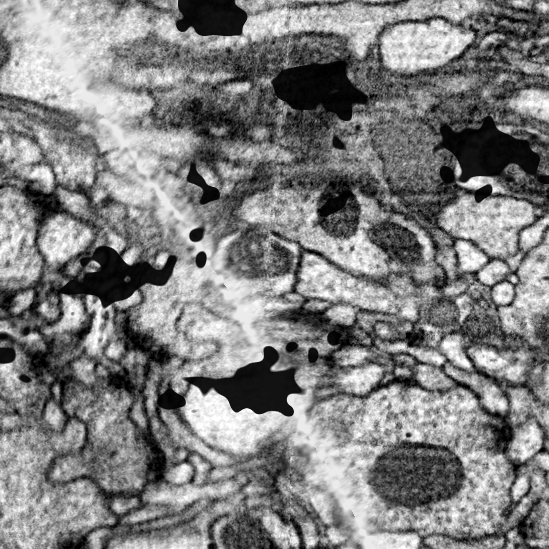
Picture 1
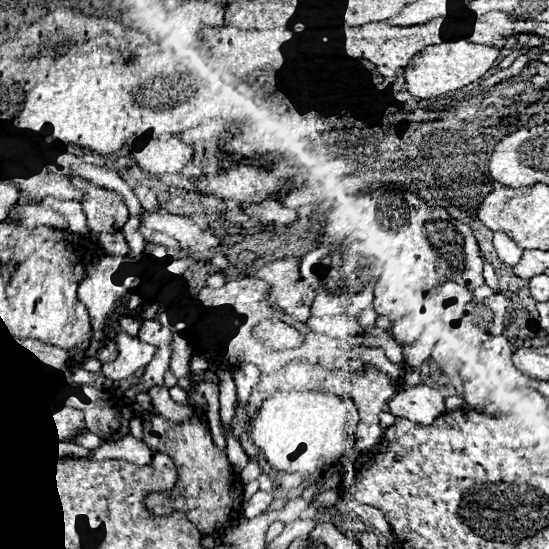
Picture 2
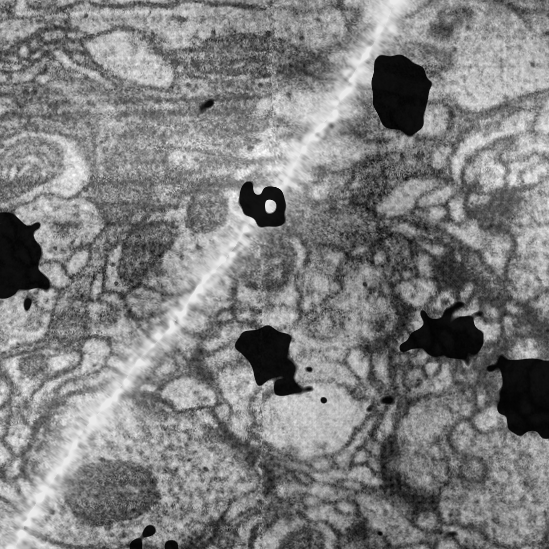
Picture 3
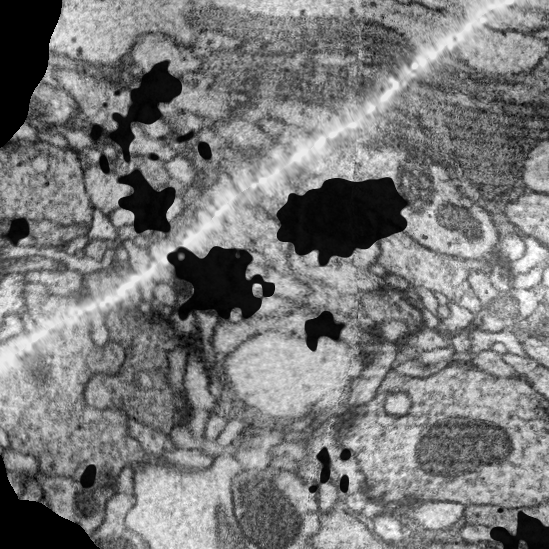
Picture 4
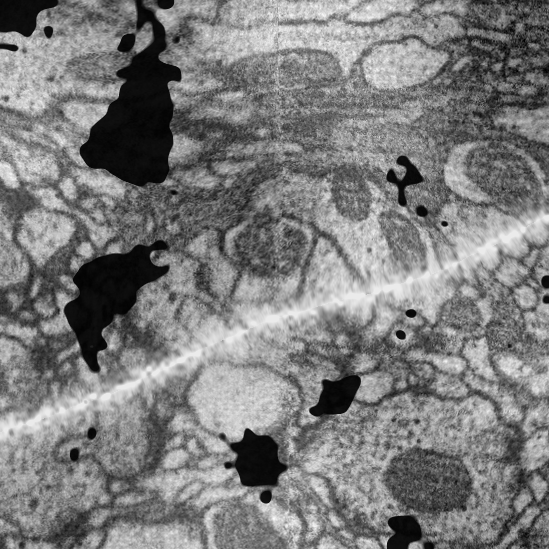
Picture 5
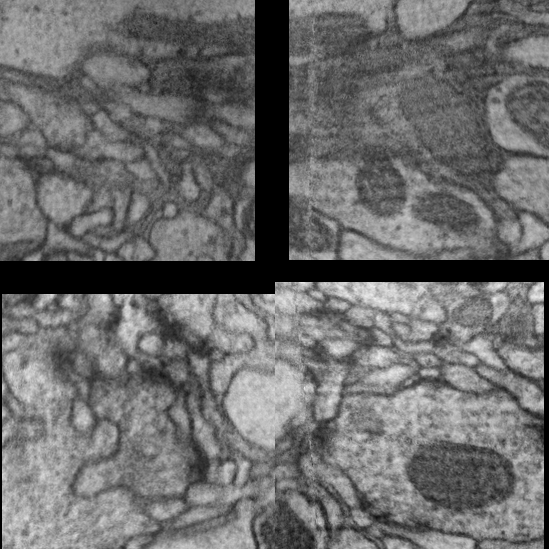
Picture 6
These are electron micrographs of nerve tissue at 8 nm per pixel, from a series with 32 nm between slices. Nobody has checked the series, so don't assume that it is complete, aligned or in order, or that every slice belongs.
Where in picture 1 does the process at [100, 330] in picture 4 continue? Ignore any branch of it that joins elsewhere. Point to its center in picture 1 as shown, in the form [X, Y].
[54, 416]

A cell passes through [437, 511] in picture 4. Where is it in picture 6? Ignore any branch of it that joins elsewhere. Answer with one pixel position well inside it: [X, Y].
[446, 547]

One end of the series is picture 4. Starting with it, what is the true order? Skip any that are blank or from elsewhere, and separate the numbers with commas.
4, 6, 1, 5, 2, 3

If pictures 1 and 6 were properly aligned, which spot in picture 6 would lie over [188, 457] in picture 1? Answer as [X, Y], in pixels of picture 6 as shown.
[230, 455]

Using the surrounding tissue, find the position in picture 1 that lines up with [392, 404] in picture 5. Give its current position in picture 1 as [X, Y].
[380, 396]

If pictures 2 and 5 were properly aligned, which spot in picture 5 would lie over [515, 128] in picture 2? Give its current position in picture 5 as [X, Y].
[465, 138]

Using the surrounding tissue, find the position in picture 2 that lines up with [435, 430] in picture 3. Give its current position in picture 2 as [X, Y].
[191, 465]

